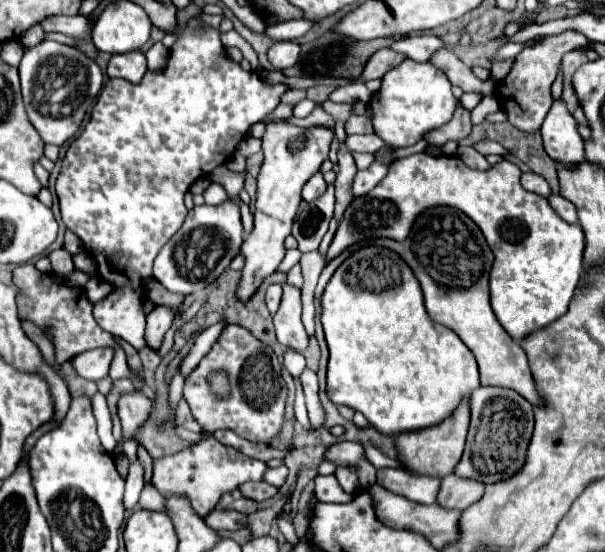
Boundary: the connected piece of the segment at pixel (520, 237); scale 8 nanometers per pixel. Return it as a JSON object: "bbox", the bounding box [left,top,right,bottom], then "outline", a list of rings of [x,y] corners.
{"bbox":[325,153,585,341],"outline":[[[413,153],[409,157],[397,159],[391,163],[387,177],[371,193],[367,193],[365,197],[355,197],[351,205],[345,209],[337,233],[329,245],[325,263],[339,257],[347,247],[355,243],[363,243],[367,239],[379,239],[379,237],[393,239],[393,241],[405,239],[417,215],[421,215],[421,211],[427,211],[429,207],[443,207],[443,205],[457,207],[477,223],[477,227],[483,231],[489,247],[495,253],[495,263],[491,269],[491,307],[499,323],[503,325],[503,329],[515,341],[521,341],[527,333],[543,329],[567,313],[569,301],[581,277],[585,235],[581,235],[579,225],[565,223],[553,211],[553,207],[549,207],[549,201],[545,197],[525,191],[519,179],[521,179],[521,169],[511,161],[501,161],[487,171],[479,171],[467,167],[457,155],[431,157],[427,153]]]}

